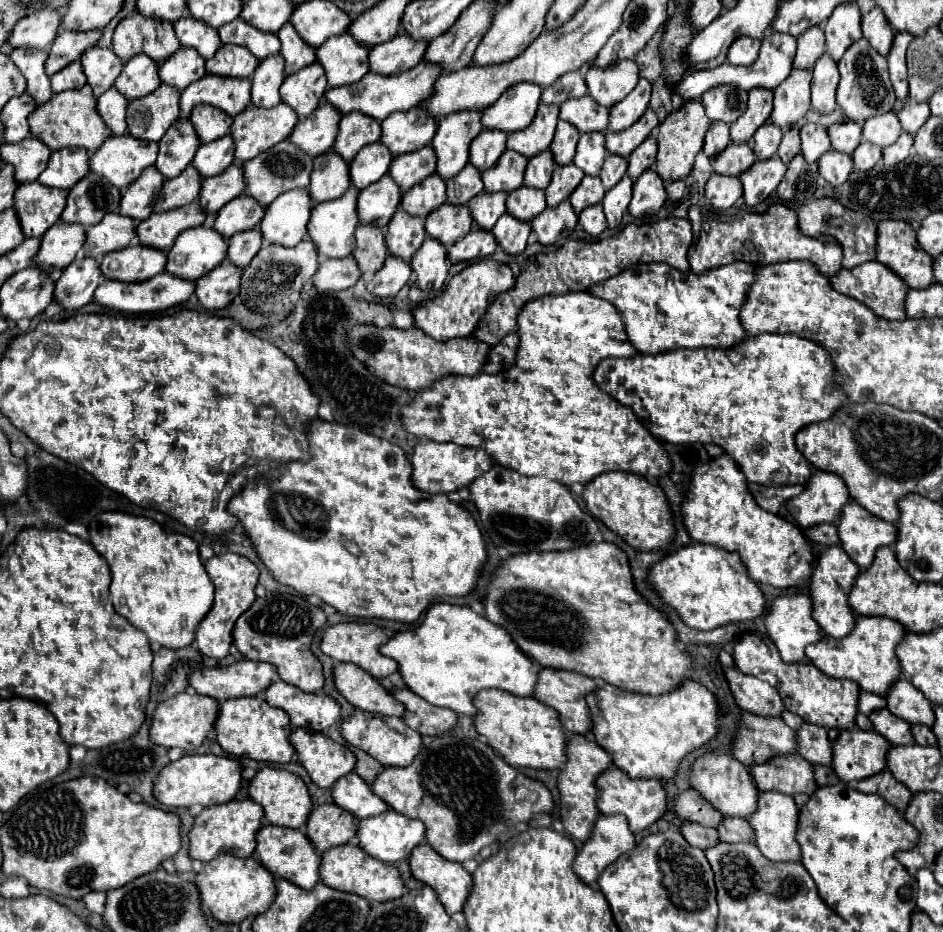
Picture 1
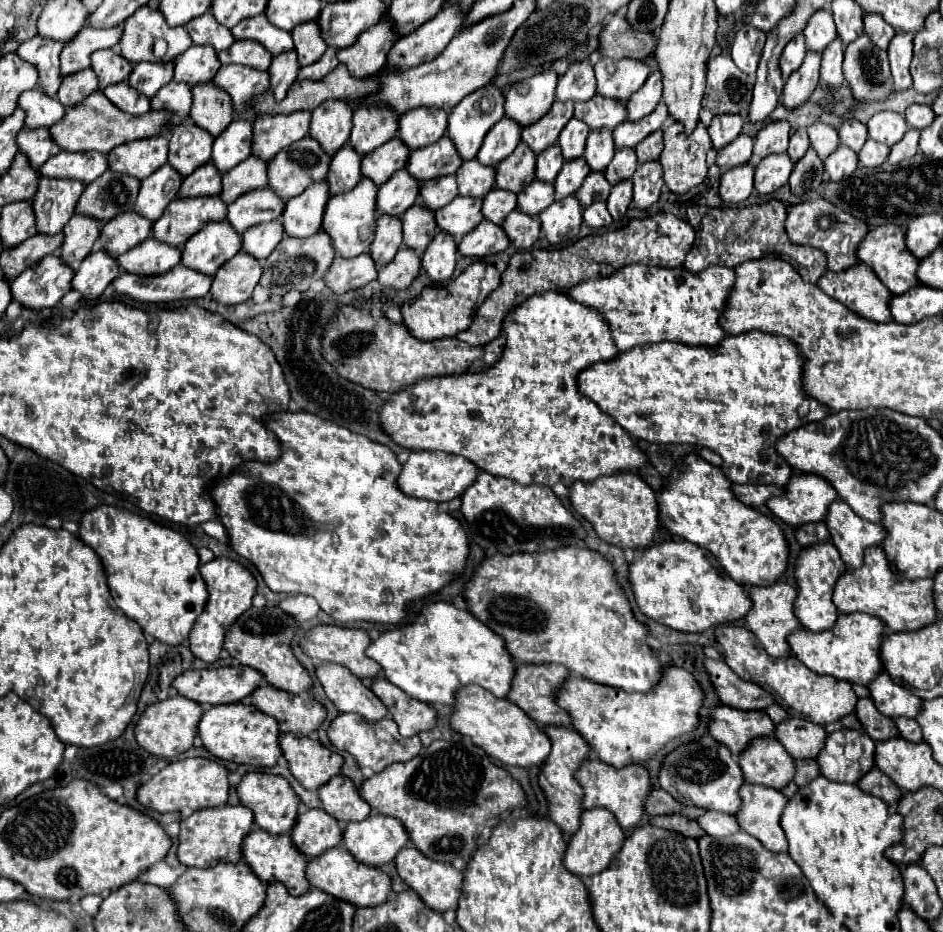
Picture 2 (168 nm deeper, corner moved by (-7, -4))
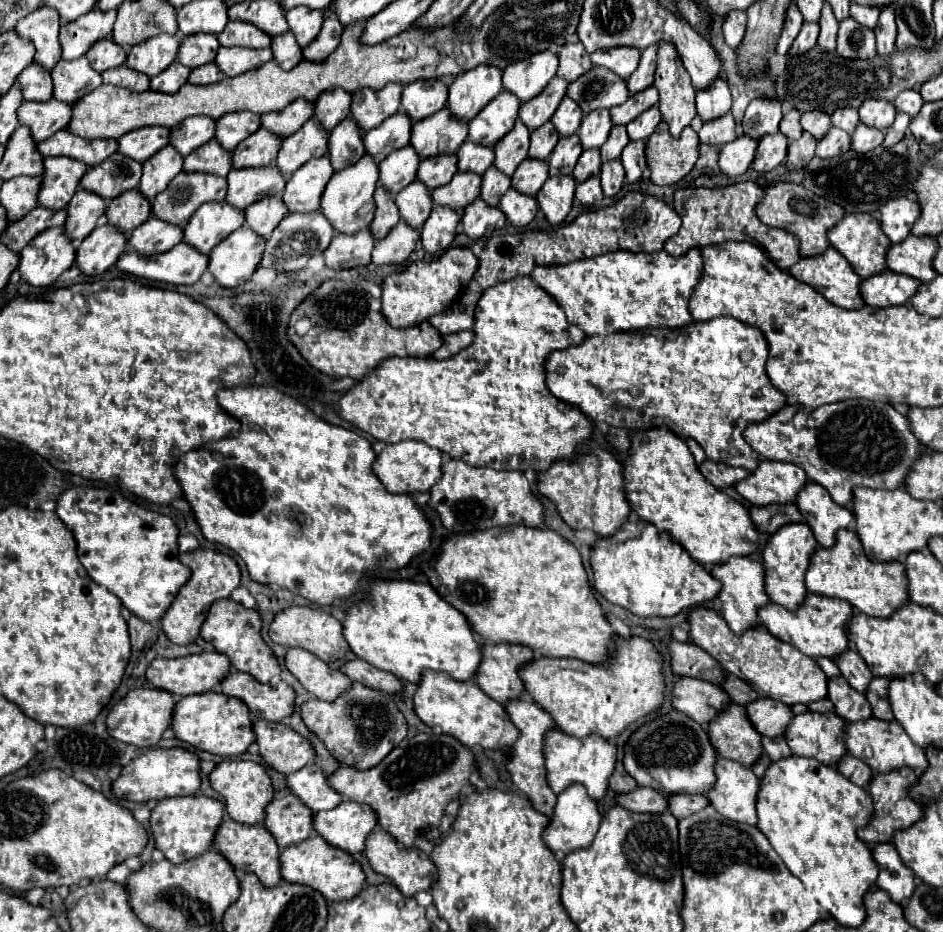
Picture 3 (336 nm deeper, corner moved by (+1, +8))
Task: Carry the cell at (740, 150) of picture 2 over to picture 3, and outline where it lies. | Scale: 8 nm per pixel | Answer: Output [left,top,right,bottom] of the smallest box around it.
[698,114,736,144]

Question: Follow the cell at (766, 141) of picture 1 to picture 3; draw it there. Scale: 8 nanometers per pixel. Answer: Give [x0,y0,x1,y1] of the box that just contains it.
[742,98,782,138]

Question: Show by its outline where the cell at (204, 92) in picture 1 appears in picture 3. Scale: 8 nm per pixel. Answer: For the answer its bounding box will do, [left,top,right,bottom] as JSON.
[216,46,272,76]

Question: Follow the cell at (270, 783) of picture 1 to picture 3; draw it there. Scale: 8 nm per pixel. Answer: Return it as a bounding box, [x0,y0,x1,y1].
[208,760,274,824]

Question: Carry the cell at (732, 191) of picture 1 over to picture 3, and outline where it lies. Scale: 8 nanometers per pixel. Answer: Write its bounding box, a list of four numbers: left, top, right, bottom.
[720,134,758,176]

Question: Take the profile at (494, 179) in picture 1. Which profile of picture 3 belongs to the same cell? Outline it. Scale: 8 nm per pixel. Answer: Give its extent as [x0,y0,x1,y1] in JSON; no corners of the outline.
[494,120,530,176]

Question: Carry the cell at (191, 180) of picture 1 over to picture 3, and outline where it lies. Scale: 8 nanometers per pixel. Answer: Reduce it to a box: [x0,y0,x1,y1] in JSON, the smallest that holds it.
[184,138,232,176]

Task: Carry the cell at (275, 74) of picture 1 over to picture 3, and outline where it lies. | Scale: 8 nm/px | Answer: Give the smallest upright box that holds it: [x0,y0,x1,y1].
[272,32,304,70]

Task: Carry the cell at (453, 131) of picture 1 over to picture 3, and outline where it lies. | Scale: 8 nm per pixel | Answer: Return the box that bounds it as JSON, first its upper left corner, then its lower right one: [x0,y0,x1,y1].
[448,64,502,122]

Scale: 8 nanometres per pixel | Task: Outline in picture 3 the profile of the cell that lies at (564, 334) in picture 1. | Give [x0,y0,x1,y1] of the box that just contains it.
[338,276,592,472]

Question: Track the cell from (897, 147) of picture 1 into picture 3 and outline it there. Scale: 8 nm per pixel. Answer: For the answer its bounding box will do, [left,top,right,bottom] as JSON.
[884,112,910,148]

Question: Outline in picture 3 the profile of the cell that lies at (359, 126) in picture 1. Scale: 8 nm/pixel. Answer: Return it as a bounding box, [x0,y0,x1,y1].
[352,84,402,132]

